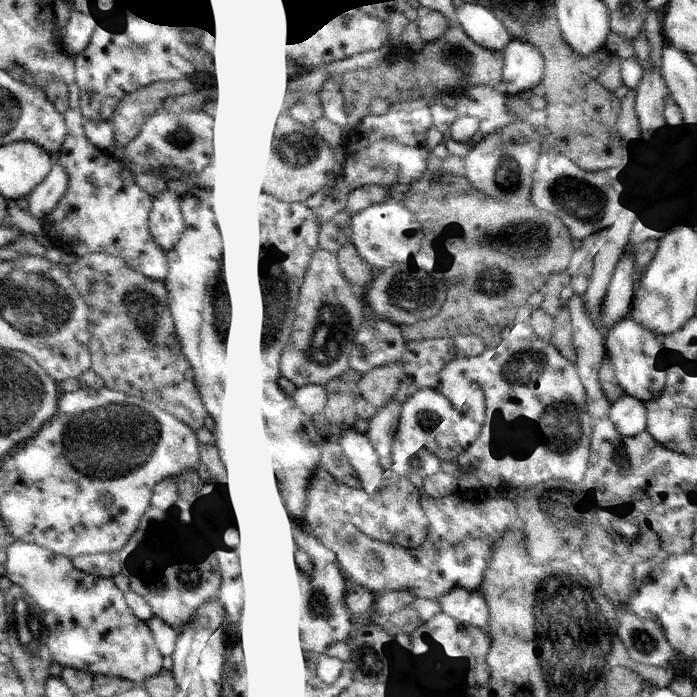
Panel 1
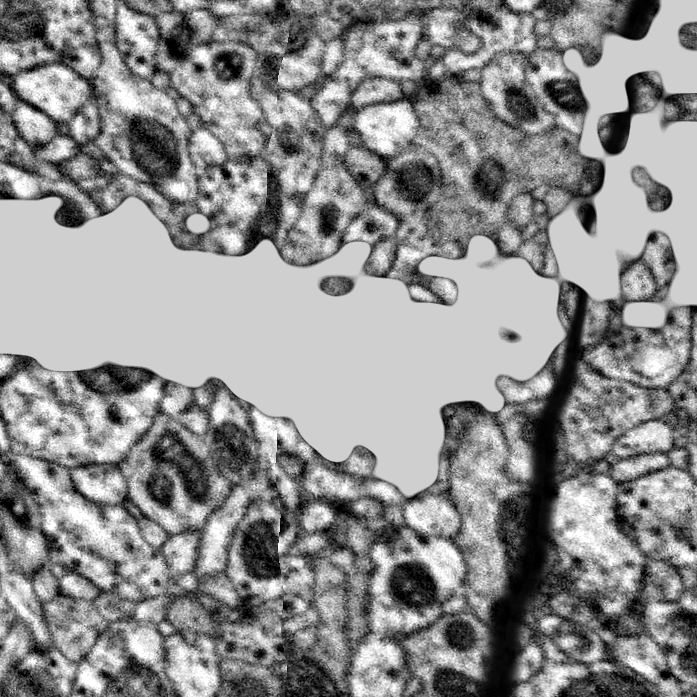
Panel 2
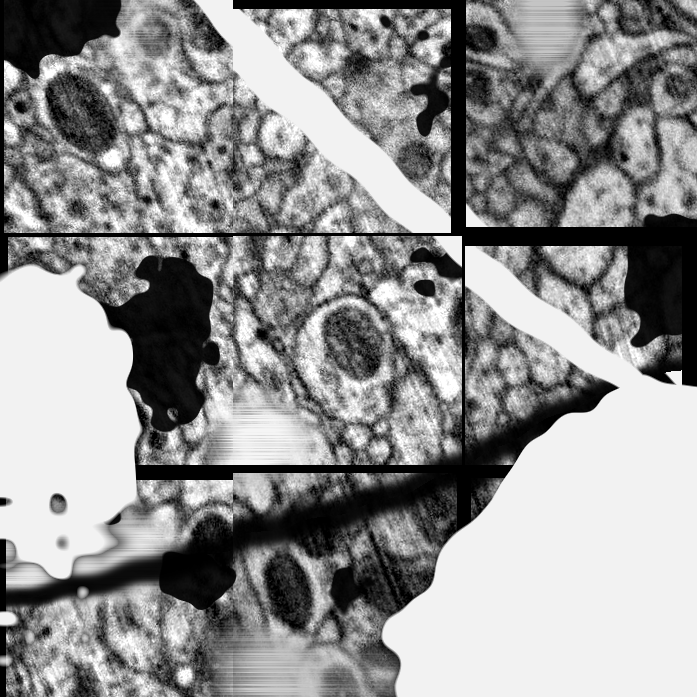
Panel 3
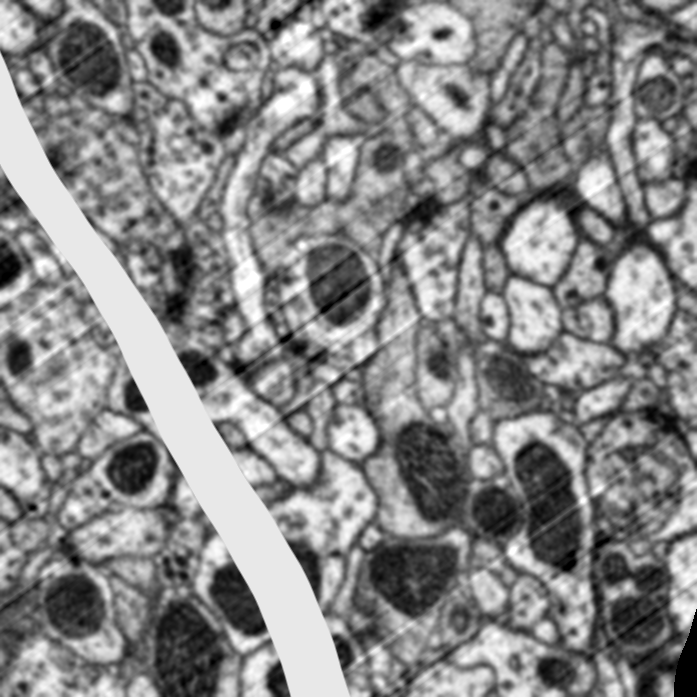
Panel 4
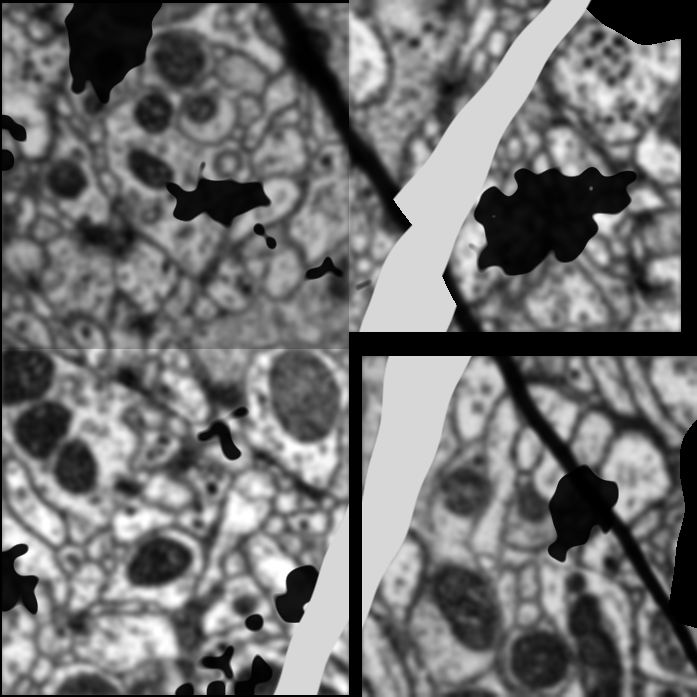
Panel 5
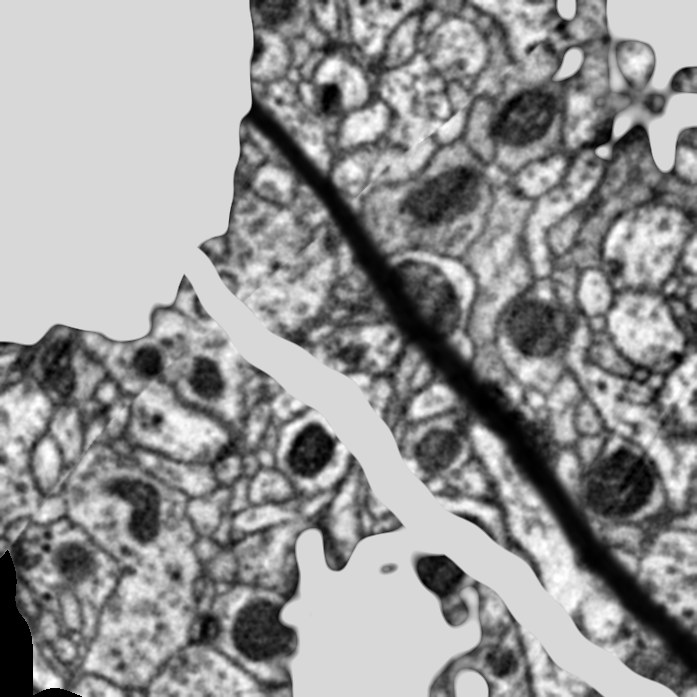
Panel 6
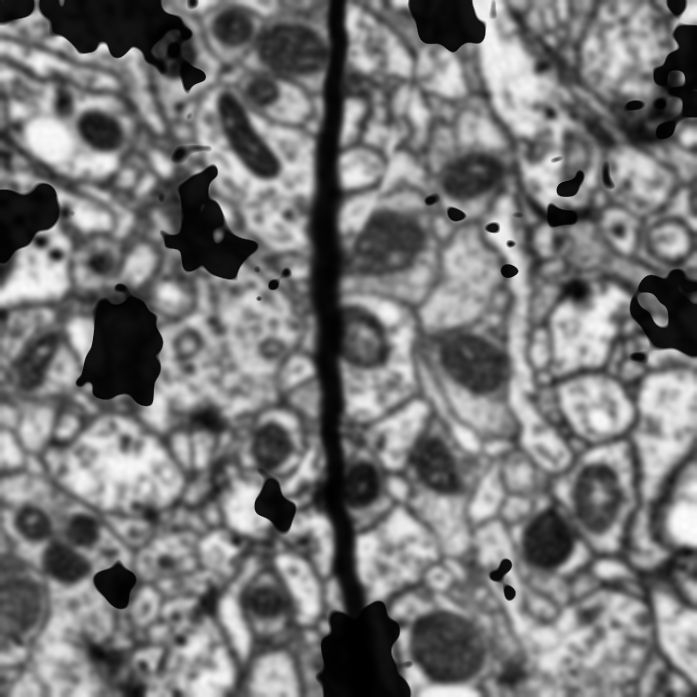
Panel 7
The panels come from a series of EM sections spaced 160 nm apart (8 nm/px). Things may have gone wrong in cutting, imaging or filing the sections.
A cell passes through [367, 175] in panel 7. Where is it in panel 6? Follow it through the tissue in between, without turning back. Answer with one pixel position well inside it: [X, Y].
[367, 127]

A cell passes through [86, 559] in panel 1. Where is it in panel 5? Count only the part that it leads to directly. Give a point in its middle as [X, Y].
[42, 519]

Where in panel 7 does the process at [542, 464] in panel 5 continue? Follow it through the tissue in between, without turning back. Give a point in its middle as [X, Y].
[594, 404]

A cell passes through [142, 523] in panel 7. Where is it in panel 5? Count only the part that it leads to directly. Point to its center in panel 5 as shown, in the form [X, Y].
[29, 559]

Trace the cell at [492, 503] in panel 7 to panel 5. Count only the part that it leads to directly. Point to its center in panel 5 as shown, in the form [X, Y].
[504, 428]

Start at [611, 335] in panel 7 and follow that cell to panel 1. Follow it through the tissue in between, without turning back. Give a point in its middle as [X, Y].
[666, 298]

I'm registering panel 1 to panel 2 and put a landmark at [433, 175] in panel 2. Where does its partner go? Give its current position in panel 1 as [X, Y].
[436, 279]

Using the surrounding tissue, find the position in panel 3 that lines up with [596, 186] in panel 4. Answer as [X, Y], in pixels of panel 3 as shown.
[644, 180]

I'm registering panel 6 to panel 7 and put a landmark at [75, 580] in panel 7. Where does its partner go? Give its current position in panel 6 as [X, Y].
[144, 534]

